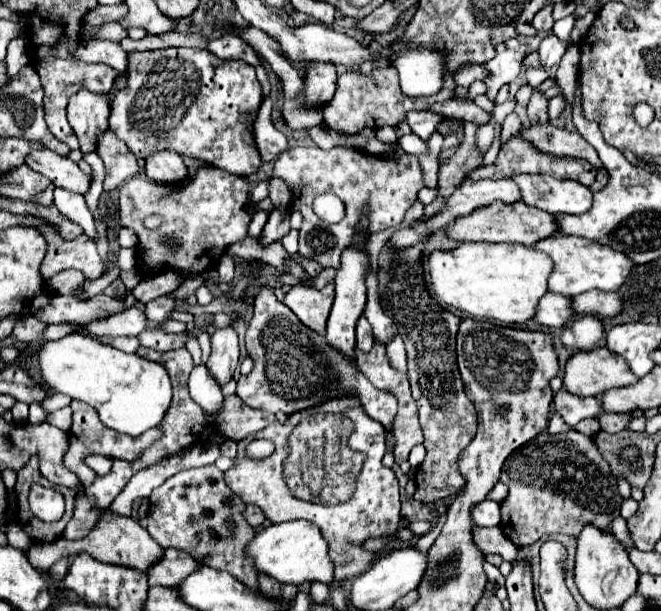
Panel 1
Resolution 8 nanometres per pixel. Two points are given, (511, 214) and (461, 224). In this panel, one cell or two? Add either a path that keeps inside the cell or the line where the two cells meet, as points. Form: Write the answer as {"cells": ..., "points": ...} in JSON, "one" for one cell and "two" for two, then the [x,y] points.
{"cells":"one","points":[[487,222]]}

